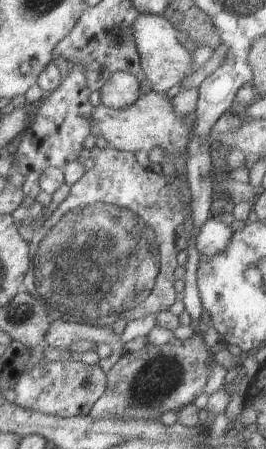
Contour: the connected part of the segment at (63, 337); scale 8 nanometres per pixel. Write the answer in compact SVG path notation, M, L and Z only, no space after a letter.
M53 319L45 335L48 345L56 347L63 352L75 341L91 340L98 343L106 343L112 348L122 347L121 335L116 335L111 327L90 325L81 322L66 322L62 319Z

